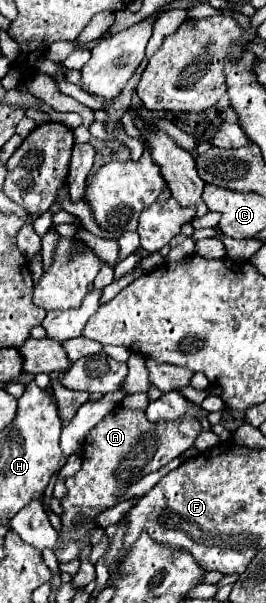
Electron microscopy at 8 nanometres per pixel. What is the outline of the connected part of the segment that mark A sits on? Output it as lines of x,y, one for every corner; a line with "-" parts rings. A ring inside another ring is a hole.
117,407
105,415
87,435
87,439
93,439
93,443
83,445
81,469
67,479
67,495
61,499
63,513
59,531
59,541
63,547
55,549
57,563
77,559
81,549
91,543
89,533
99,529
95,517
101,511
115,507
127,489
141,477
161,469
183,451
187,451
195,443
201,429
201,423
193,417
151,423
143,411
131,411
123,407

